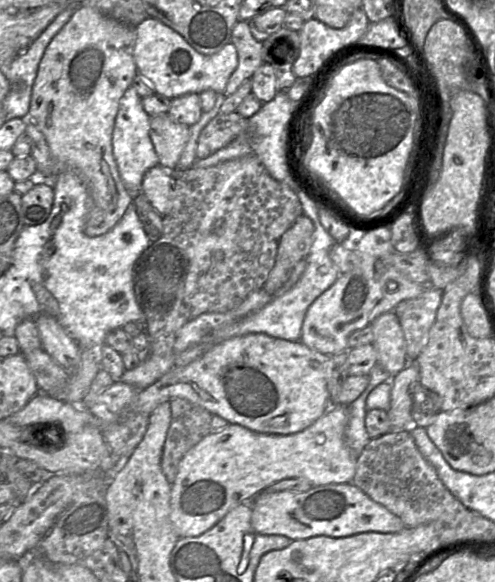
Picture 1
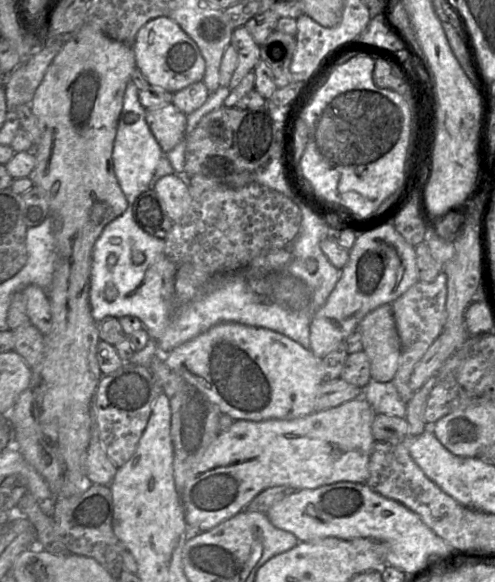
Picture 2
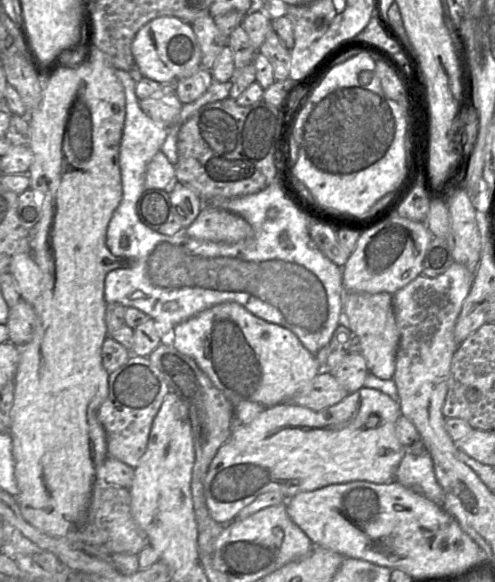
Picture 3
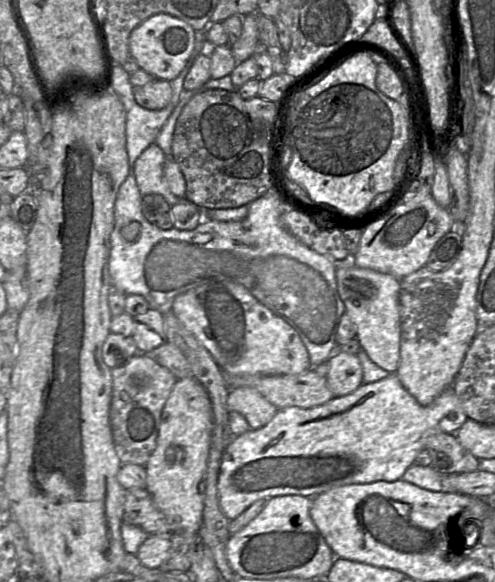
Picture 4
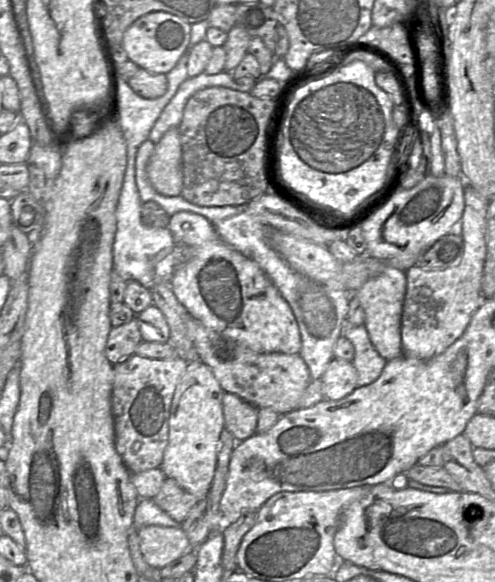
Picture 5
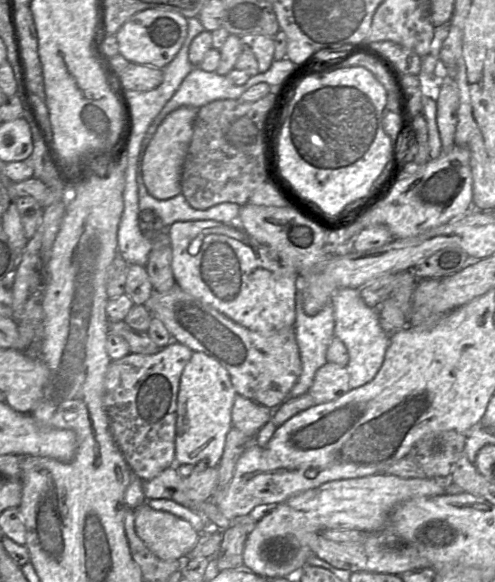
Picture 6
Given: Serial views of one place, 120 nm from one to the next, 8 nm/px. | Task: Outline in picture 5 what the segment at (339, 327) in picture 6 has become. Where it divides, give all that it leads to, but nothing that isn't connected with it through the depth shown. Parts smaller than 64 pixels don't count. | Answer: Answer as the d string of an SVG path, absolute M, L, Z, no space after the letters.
M345 318L341 336L349 339L355 349L352 364L358 375L357 387L373 383L381 375L387 360L380 356L372 345L364 324L354 326Z

